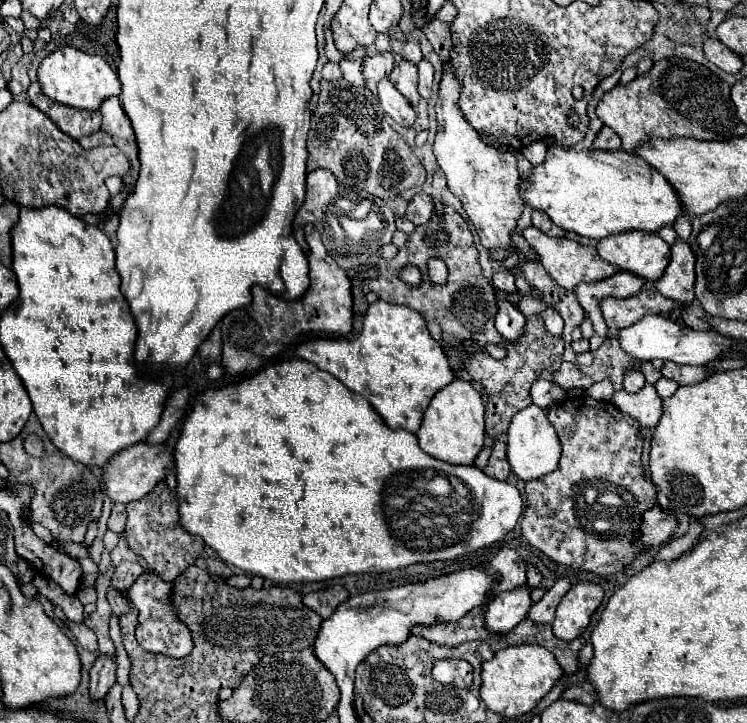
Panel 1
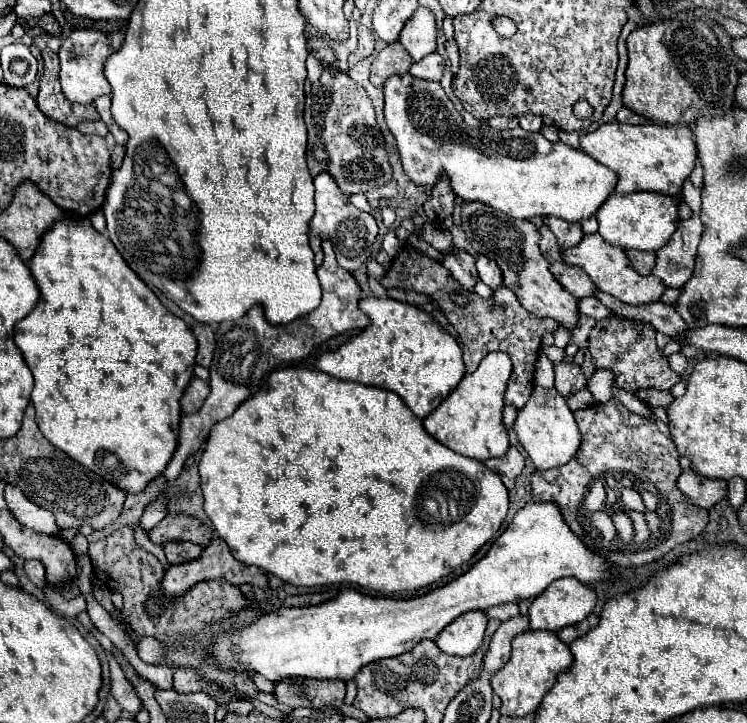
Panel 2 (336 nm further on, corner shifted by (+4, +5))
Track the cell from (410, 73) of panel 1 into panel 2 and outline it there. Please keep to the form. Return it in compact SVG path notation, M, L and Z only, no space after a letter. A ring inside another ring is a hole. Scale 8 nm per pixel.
M417 7L405 23L399 43L407 49L407 53L411 53L413 61L421 61L437 49L437 23L429 7Z

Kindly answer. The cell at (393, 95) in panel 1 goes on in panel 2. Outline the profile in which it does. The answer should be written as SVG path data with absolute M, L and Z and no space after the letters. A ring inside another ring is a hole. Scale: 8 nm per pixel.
M393 75L385 83L385 123L389 131L395 137L397 151L401 157L401 165L405 175L415 183L423 185L427 189L433 189L433 185L447 175L449 185L457 197L461 197L465 203L479 201L485 205L491 205L493 209L503 211L505 215L513 219L531 219L535 215L541 217L561 217L569 223L579 223L581 219L587 219L595 215L595 211L605 203L605 199L611 195L615 187L617 175L611 173L611 169L595 163L595 159L587 157L579 149L571 149L563 145L561 141L549 143L541 133L529 133L521 127L517 129L495 129L489 125L481 125L481 143L469 143L469 139L475 138L475 132L467 135L465 123L461 113L455 109L451 99L445 95L443 87L437 81L423 81L413 75ZM513 133L523 133L521 147L513 147Z

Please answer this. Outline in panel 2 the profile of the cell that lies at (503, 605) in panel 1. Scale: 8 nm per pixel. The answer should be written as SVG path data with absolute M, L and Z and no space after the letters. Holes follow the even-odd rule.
M481 611L463 613L449 627L445 627L437 637L435 645L447 655L473 655L473 651L483 641L487 627L487 617Z

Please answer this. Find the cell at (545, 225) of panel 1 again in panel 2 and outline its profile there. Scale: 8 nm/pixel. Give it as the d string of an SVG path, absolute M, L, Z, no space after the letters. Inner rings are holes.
M545 217L543 221L547 225L551 225L551 231L555 233L555 237L559 241L559 247L563 251L569 249L569 247L575 247L583 237L583 231L581 231L579 223L569 223L569 221L563 221L559 217Z

